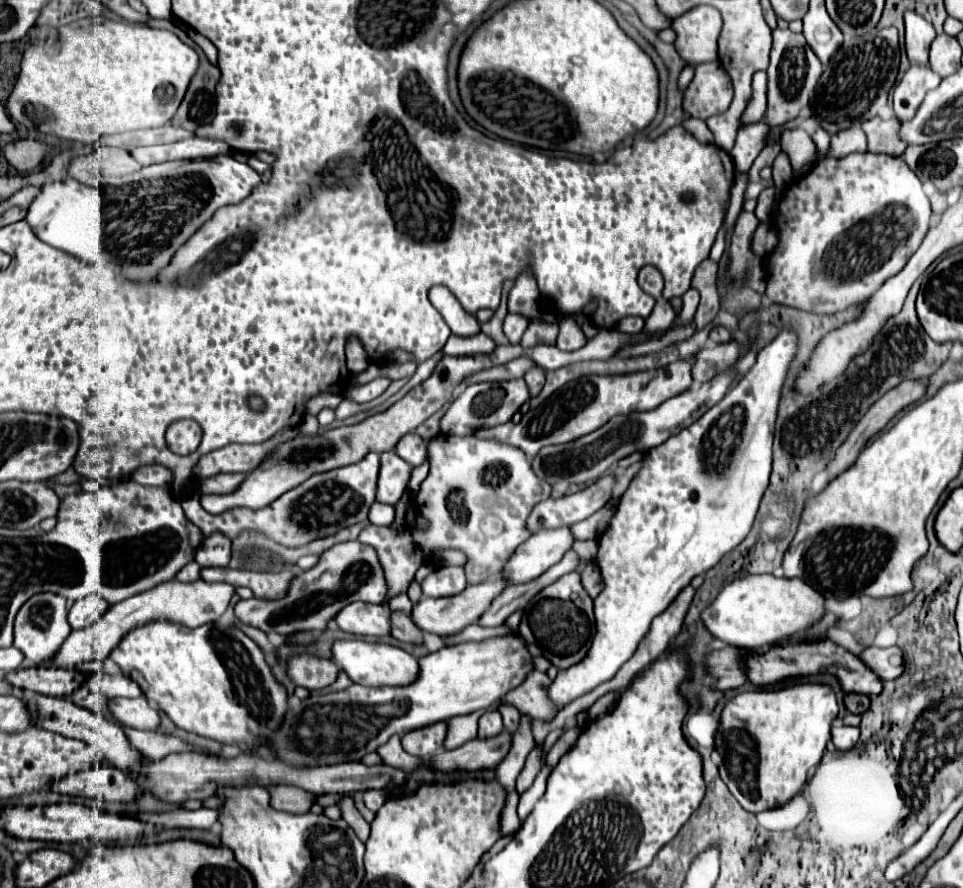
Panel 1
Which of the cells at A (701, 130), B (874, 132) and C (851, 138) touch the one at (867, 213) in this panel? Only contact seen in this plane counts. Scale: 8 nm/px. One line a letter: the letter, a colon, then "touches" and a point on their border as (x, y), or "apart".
A: apart
B: touches (884, 153)
C: touches (846, 155)

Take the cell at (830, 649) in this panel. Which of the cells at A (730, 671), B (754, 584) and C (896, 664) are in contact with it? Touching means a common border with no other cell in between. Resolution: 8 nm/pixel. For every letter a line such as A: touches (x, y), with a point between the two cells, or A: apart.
A: touches (744, 667)
B: touches (772, 646)
C: touches (869, 668)

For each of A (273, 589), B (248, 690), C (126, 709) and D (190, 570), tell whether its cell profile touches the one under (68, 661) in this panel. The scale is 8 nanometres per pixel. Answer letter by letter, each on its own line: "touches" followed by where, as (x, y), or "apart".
A: touches (217, 581)
B: touches (166, 621)
C: apart
D: touches (187, 581)

